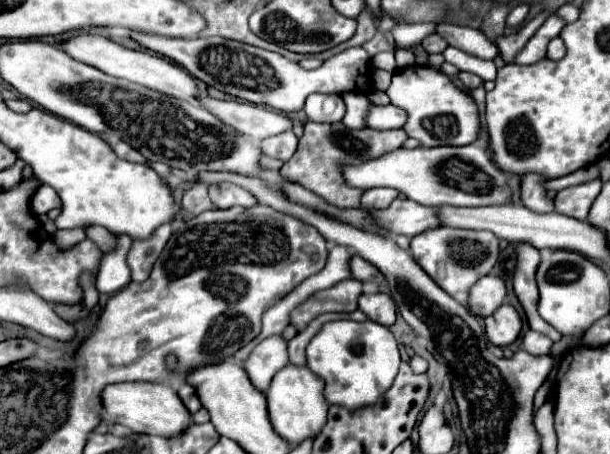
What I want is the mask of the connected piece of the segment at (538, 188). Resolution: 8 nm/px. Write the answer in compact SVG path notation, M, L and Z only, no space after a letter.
M539 174L521 176L521 204L533 212L551 212L553 200L547 196L547 180L549 178Z

